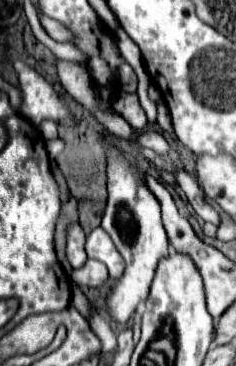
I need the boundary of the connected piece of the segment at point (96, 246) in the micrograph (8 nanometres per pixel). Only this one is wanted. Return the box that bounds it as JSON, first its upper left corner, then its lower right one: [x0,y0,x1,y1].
[85,229,123,279]

